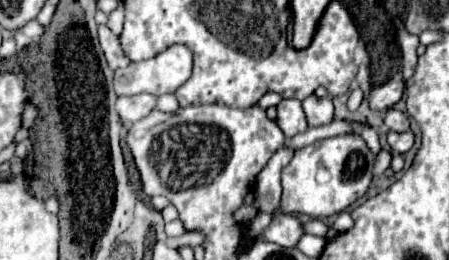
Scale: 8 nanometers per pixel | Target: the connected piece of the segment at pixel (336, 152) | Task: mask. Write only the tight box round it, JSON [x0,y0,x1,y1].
[282,134,376,218]

